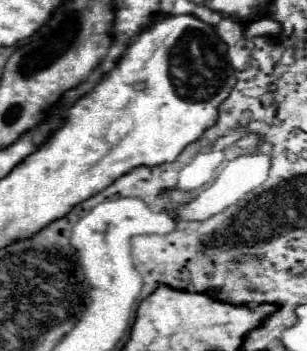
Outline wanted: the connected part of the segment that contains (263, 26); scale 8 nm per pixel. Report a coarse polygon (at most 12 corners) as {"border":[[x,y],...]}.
{"border":[[273,18],[249,24],[247,36],[277,36],[281,26]]}

